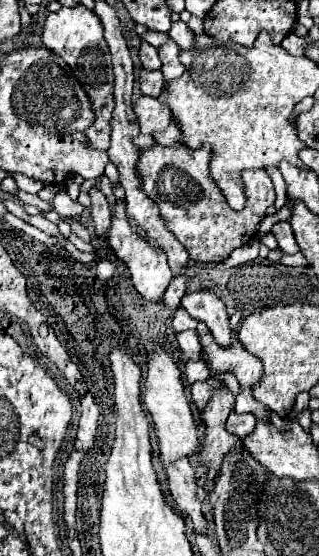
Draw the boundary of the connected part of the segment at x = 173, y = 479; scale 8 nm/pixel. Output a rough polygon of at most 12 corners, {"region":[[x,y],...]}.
{"region":[[189,459],[165,469],[177,509],[191,517],[195,533],[207,519]]}

